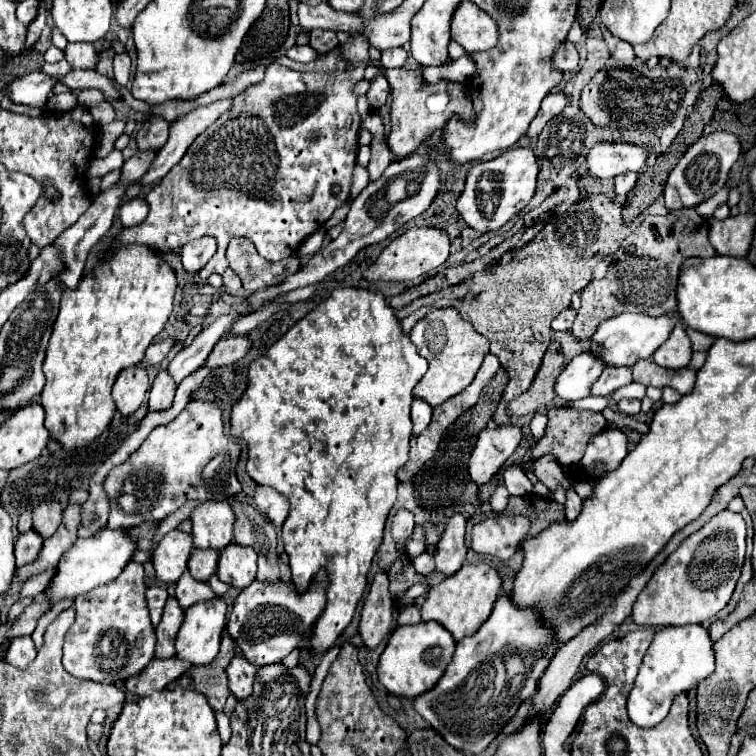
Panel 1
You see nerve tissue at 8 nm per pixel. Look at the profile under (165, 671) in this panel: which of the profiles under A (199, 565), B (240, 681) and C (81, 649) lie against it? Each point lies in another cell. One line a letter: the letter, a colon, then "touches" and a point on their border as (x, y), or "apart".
A: apart
B: apart
C: touches (139, 673)

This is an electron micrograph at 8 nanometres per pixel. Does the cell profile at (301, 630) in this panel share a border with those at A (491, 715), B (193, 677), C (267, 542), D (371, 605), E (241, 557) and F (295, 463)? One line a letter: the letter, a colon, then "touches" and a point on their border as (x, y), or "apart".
A: apart
B: touches (230, 636)
C: touches (268, 581)
D: apart
E: touches (248, 584)
F: touches (325, 593)

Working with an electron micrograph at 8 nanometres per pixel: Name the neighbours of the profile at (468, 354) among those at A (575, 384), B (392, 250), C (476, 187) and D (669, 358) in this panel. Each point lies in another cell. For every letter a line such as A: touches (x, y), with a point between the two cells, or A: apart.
A: apart
B: apart
C: apart
D: apart

